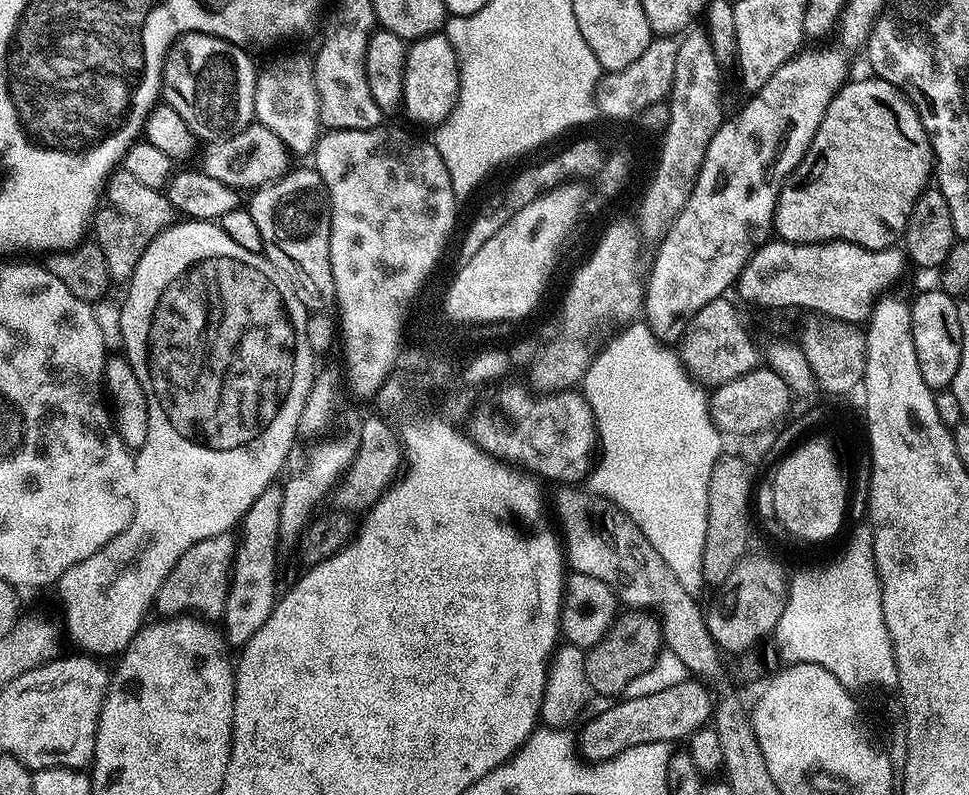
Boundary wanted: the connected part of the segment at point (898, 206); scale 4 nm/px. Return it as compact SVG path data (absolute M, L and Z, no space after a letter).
M879 78L872 80L856 80L845 83L844 87L836 93L836 97L830 102L830 106L824 111L822 122L802 158L802 162L788 175L780 189L780 197L776 199L776 218L774 232L781 240L789 244L822 244L829 240L845 240L851 244L857 244L870 250L882 250L891 248L901 243L904 231L908 225L910 214L918 202L918 198L929 187L934 176L934 157L932 155L932 143L928 140L926 130L922 126L920 116L911 100L901 89L893 86L890 82Z

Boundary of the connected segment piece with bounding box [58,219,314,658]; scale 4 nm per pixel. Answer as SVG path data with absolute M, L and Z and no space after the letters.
M190 220L173 223L165 232L159 232L150 242L148 249L142 254L138 266L134 270L131 280L127 281L128 297L121 303L122 320L122 352L137 374L138 382L145 391L149 410L149 429L146 430L145 444L135 453L134 466L134 514L130 518L130 526L122 530L102 550L90 554L82 562L70 566L62 573L58 581L60 598L64 602L65 625L72 624L72 636L80 640L81 649L96 648L95 655L100 658L112 656L116 658L128 647L129 642L140 633L145 623L148 608L156 603L156 596L160 592L162 582L174 570L178 558L190 550L198 542L206 538L223 536L231 533L243 521L244 515L250 510L254 498L266 490L286 468L286 461L293 452L298 440L299 419L302 418L303 407L306 406L307 396L312 390L312 363L314 357L310 344L306 342L306 322L310 315L308 309L298 302L298 294L294 294L288 279L268 261L267 256L242 250L242 246L235 244L220 228L219 223L211 220Z

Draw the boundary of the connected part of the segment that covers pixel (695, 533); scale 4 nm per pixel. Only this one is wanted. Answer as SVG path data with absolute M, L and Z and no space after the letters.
M647 323L624 328L589 363L582 381L582 395L596 423L598 456L590 472L591 491L617 504L662 554L662 562L682 574L685 588L705 587L702 556L708 525L708 483L722 455L722 434L708 413L708 396L684 370L680 357L669 345L657 340Z

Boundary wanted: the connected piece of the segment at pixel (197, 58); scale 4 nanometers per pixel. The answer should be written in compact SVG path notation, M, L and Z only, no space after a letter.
M188 32L173 42L164 59L162 96L201 141L224 140L253 123L258 68L247 55L251 56L239 43L205 32Z

